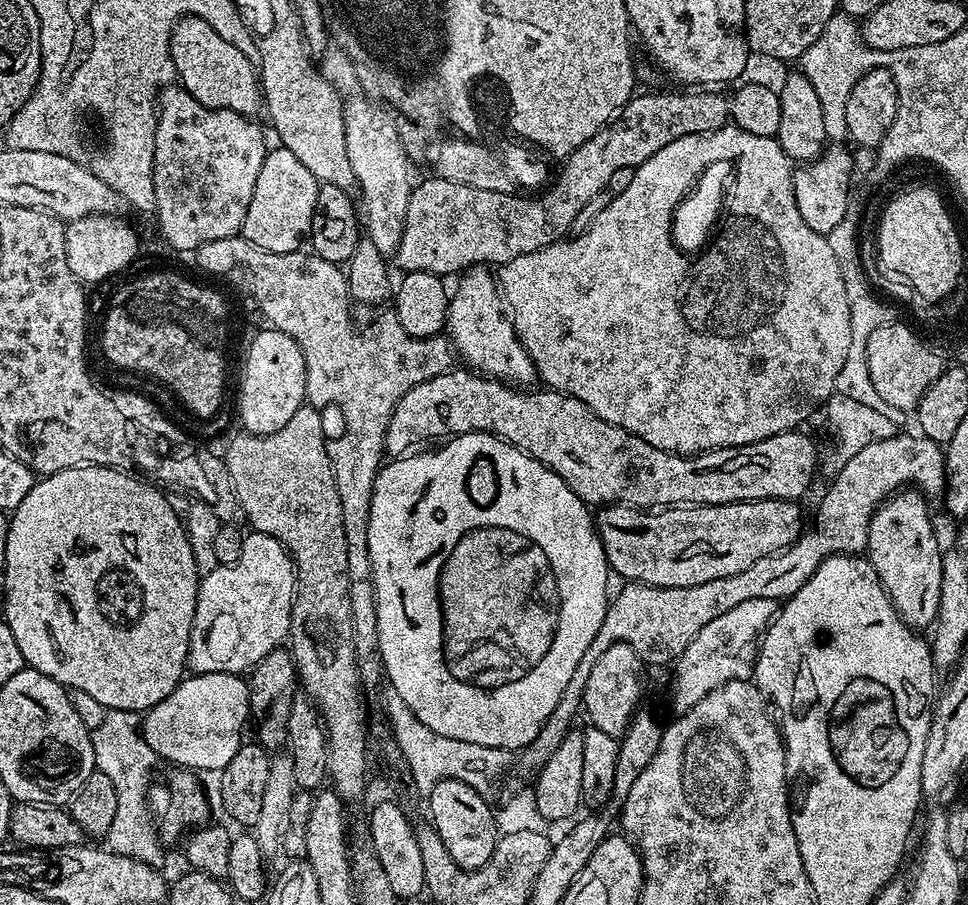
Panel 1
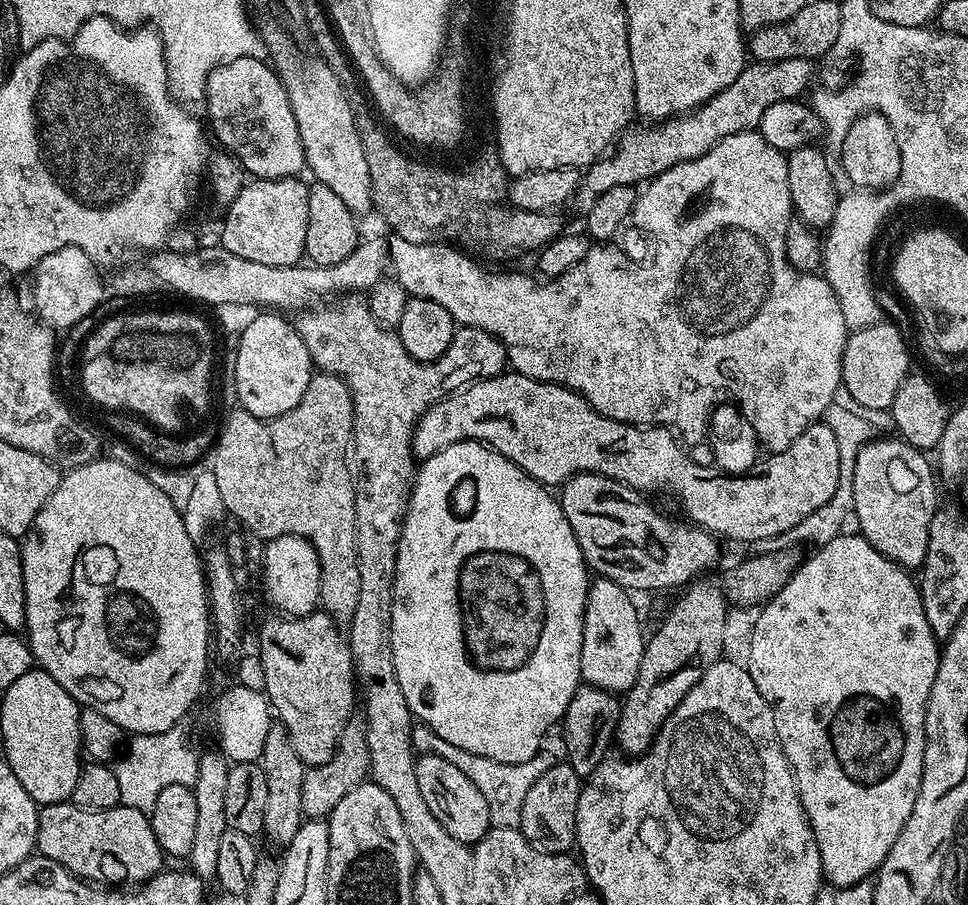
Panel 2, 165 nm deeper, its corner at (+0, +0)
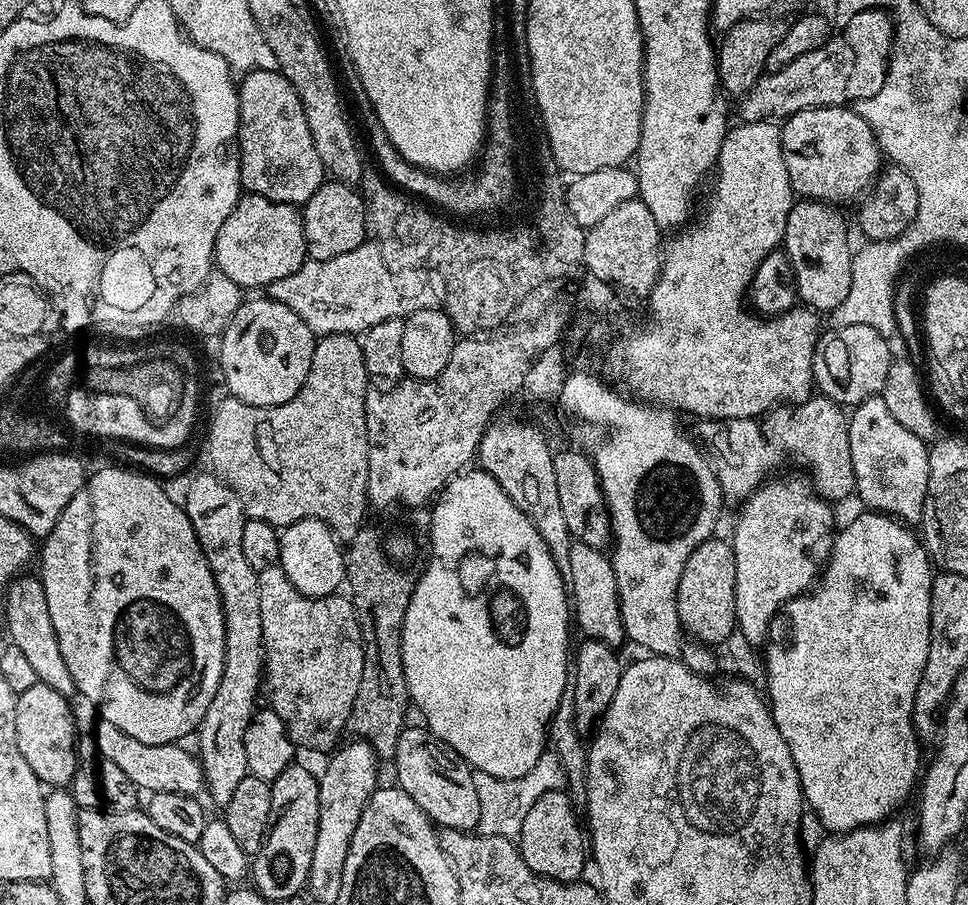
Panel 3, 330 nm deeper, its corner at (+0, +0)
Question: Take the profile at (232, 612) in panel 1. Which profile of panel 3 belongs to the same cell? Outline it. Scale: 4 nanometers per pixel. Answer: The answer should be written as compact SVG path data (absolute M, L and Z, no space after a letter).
M295 520L280 532L279 565L286 578L296 581L296 588L303 596L331 596L341 591L346 580L345 549L336 533L320 520Z

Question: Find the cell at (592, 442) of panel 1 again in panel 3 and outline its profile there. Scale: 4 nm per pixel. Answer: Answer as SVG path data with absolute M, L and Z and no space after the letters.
M813 394L801 404L777 407L767 413L762 422L756 418L697 419L694 436L710 453L716 477L720 479L720 491L727 499L729 496L735 502L747 500L769 479L771 468L778 467L783 460L793 460L812 471L810 483L817 494L829 502L837 502L848 495L851 497L856 491L848 422L849 417L841 405L833 404L826 396Z

